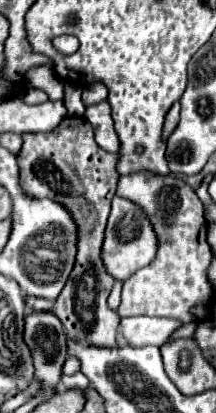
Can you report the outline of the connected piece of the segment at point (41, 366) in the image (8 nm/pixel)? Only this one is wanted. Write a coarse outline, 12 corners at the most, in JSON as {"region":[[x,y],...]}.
{"region":[[52,312],[26,316],[36,378],[58,386],[66,334]]}

